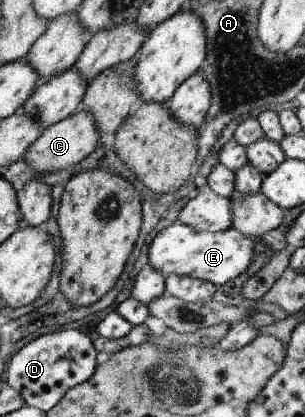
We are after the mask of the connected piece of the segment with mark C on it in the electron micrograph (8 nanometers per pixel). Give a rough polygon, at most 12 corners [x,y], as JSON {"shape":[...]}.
{"shape":[[76,110],[41,130],[23,161],[38,174],[75,167],[99,145]]}

